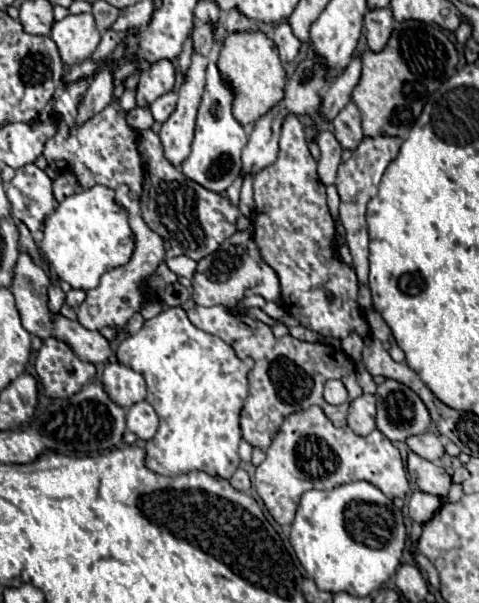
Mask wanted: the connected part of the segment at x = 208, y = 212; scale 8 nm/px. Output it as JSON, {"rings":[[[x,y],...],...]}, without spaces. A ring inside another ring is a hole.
{"rings":[[[152,130],[140,132],[140,150],[144,152],[144,162],[146,162],[146,170],[148,170],[148,178],[150,178],[150,182],[148,182],[150,190],[146,188],[144,198],[142,198],[142,216],[146,218],[146,224],[166,240],[166,246],[170,244],[168,256],[174,258],[174,256],[184,254],[184,256],[188,256],[188,258],[198,262],[204,256],[212,254],[218,248],[218,244],[222,244],[226,238],[230,238],[236,232],[236,224],[228,222],[226,216],[214,204],[210,204],[208,200],[228,200],[228,198],[224,198],[220,194],[214,194],[212,190],[206,190],[204,186],[198,186],[194,180],[186,178],[180,168],[172,166],[164,158],[164,148],[162,148],[162,142],[160,142],[158,134],[154,134]]]}

